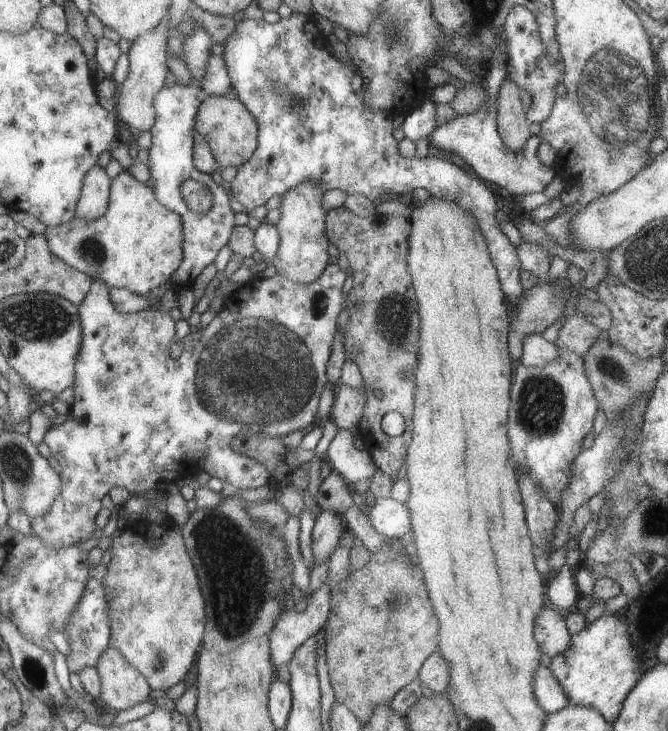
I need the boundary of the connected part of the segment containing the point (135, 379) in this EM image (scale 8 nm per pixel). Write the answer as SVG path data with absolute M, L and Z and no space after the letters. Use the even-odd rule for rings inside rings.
M335 261L327 263L323 272L319 274L317 280L313 280L311 284L297 284L291 282L287 278L278 273L270 278L260 278L255 276L247 281L243 286L237 288L237 293L228 295L223 302L221 309L216 312L213 319L201 330L193 330L185 335L181 340L175 338L174 322L168 312L163 309L143 309L139 312L125 313L117 312L115 306L109 300L109 288L99 282L92 280L89 290L85 298L78 304L77 312L79 315L79 326L81 326L81 344L79 344L79 354L75 360L75 372L78 379L74 388L76 390L76 399L71 404L69 410L69 418L58 426L51 426L43 435L43 442L49 447L51 455L61 467L59 473L61 481L61 490L55 498L55 502L49 506L49 510L43 516L37 516L30 520L32 533L45 544L45 546L69 546L77 544L79 541L87 540L91 537L91 533L95 530L95 516L101 508L101 498L113 488L120 486L125 488L128 494L141 494L145 491L155 490L163 483L173 483L178 478L184 476L194 476L200 471L205 471L213 478L235 486L235 488L259 488L264 484L271 483L271 476L267 468L263 468L254 459L251 459L239 451L239 446L233 443L233 440L241 434L241 432L249 432L254 430L257 434L265 434L265 436L284 437L288 432L300 430L305 432L317 423L318 400L321 391L325 386L327 376L325 375L325 366L329 359L331 350L331 342L336 330L335 320L337 314L343 305L343 281L347 278L347 273L342 271ZM178 347L181 354L177 359L169 356L169 351Z

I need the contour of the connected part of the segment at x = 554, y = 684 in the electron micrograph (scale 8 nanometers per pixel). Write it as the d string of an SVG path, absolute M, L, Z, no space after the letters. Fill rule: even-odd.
M541 665L535 668L531 692L543 712L554 713L570 705L555 676L551 674L549 668Z

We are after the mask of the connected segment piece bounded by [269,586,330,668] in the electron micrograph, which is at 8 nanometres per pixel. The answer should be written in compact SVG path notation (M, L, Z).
M327 586L313 590L309 604L302 612L295 609L283 609L275 618L275 624L269 632L270 659L274 667L289 664L293 652L303 640L311 634L320 632L330 613L330 594Z

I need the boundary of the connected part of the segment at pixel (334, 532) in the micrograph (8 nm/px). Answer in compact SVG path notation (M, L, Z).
M322 510L315 518L311 532L311 556L313 567L328 560L335 550L339 536L344 531L342 517L334 510Z

